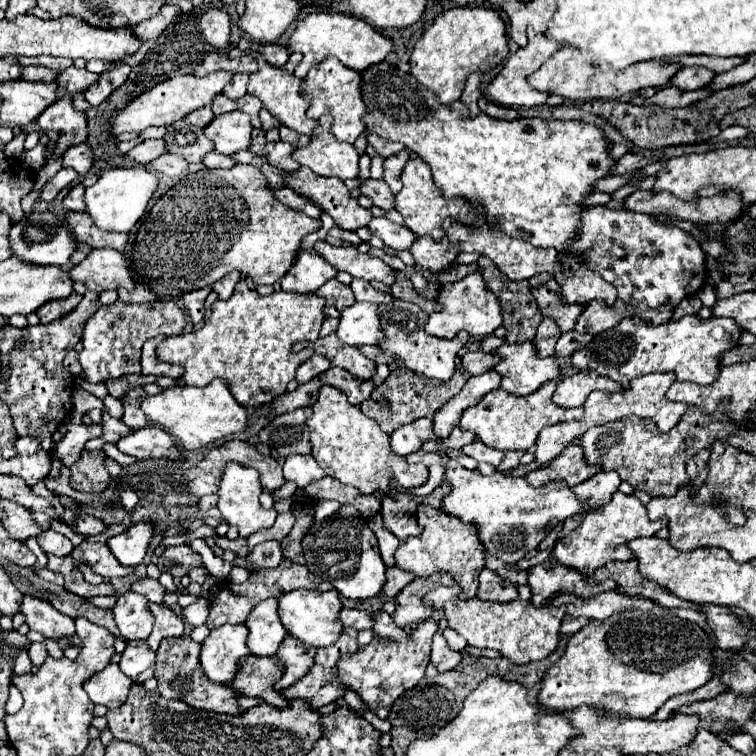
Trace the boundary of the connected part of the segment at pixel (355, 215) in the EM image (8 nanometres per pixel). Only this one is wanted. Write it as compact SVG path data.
M300 166L298 170L284 172L284 184L292 188L296 194L306 196L316 206L320 206L326 214L330 214L342 230L358 230L368 224L372 218L370 210L364 210L356 198L350 196L350 190L342 180L316 176L308 168Z

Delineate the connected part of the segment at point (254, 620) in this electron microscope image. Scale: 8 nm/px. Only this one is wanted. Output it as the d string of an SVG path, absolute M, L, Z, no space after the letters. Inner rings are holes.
M262 600L248 616L246 626L250 630L246 646L254 656L274 656L280 640L288 636L280 624L276 612L276 600Z

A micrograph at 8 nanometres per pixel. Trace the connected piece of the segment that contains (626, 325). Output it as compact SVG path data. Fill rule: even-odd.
M684 316L680 320L660 326L646 326L640 318L632 318L622 320L616 328L604 330L594 336L594 340L586 348L570 356L570 364L578 372L594 370L600 376L620 382L624 388L628 388L630 380L652 372L674 372L678 380L708 386L716 380L720 372L720 352L734 348L738 344L740 334L742 328L726 318L702 320L698 316Z

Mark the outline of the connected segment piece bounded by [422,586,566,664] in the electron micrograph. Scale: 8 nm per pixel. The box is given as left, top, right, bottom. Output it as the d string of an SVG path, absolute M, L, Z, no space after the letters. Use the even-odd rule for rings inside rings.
M438 586L432 592L428 592L422 598L422 602L432 610L442 610L446 614L448 628L464 636L468 646L494 648L514 664L528 664L546 658L558 646L560 624L566 614L564 608L554 606L528 608L528 602L522 600L512 600L506 604L482 602L476 598L460 600L456 586Z

